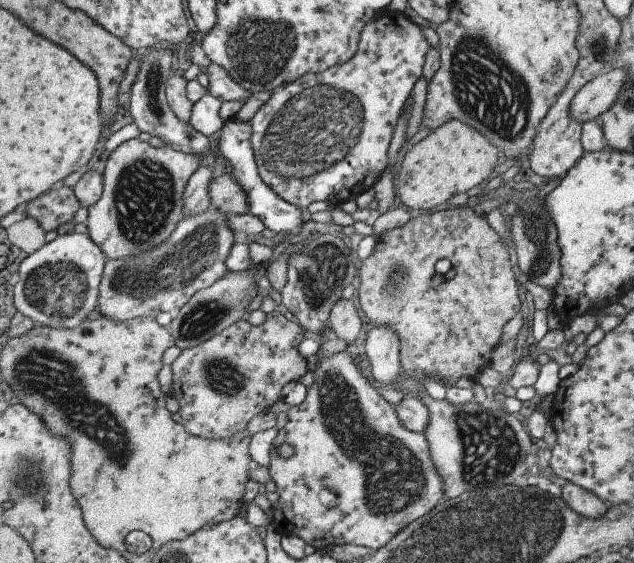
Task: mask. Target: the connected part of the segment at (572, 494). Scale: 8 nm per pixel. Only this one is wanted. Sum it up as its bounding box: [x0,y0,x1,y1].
[562,481,608,519]

